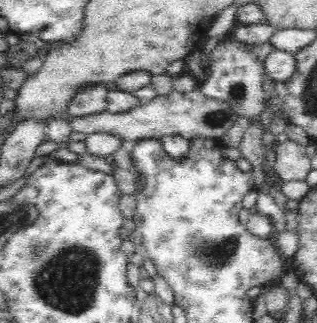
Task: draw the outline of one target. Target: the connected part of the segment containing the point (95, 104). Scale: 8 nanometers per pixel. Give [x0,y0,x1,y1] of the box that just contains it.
[66,83,107,117]

